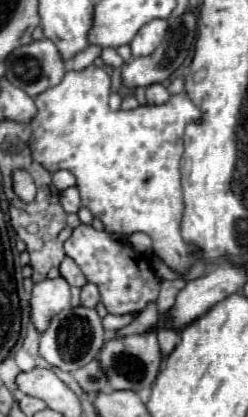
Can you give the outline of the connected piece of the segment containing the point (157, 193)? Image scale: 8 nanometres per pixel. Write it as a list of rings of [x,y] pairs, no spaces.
[[[89,66],[81,72],[69,70],[65,78],[41,92],[35,98],[37,116],[31,120],[31,158],[39,162],[49,172],[69,170],[77,180],[77,190],[81,194],[81,204],[91,210],[91,214],[103,222],[105,230],[129,238],[135,232],[145,232],[153,240],[153,252],[159,256],[171,270],[177,274],[187,274],[191,264],[197,260],[199,248],[191,242],[185,242],[181,236],[181,218],[183,218],[183,192],[181,192],[181,174],[179,160],[183,148],[173,148],[181,140],[183,130],[189,122],[201,118],[201,110],[189,100],[185,92],[173,94],[163,106],[139,106],[137,110],[113,112],[107,106],[111,78],[103,68]]]

